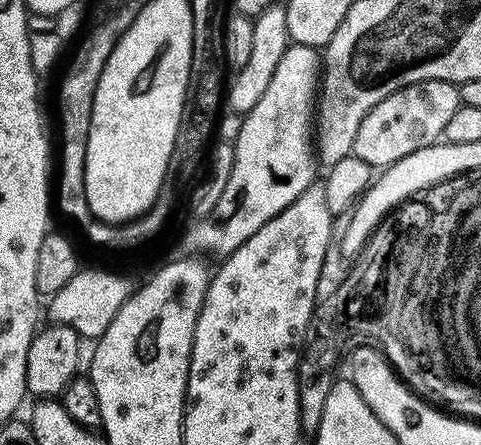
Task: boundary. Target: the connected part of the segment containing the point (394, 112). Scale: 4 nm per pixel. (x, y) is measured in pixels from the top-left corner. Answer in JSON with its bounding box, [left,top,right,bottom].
[352,80,459,170]

